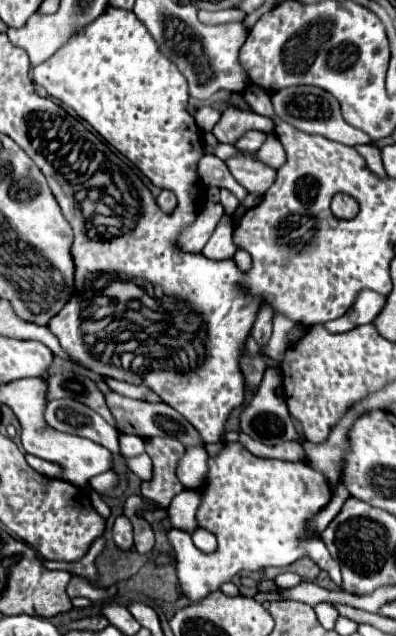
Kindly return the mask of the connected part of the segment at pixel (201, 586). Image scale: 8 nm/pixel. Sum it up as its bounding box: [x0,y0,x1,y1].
[168,442,340,602]

